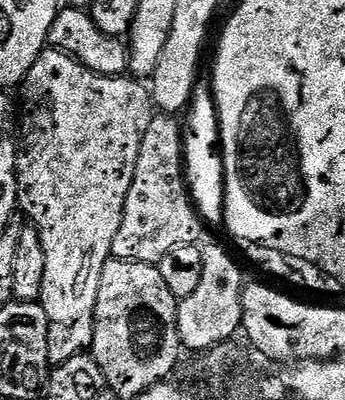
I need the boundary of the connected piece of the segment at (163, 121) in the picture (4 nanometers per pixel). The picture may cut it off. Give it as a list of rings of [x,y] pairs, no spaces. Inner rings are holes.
[[[153,115],[142,138],[142,150],[138,150],[138,166],[134,170],[130,194],[126,194],[122,226],[114,238],[112,256],[115,259],[159,265],[166,254],[189,243],[191,236],[188,235],[192,228],[188,219],[193,209],[190,207],[190,185],[184,163],[184,133],[181,121],[179,124],[172,116]]]

